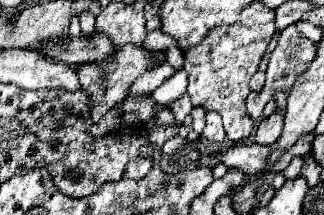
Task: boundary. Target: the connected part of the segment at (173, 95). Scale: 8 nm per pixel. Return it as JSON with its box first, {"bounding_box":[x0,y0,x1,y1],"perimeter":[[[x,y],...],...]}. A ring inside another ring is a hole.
{"bounding_box":[152,71,188,105],"perimeter":[[[176,71],[170,79],[166,79],[158,89],[152,91],[152,97],[160,105],[172,105],[174,101],[178,101],[186,93],[186,85],[188,85],[186,73],[184,71]]]}

